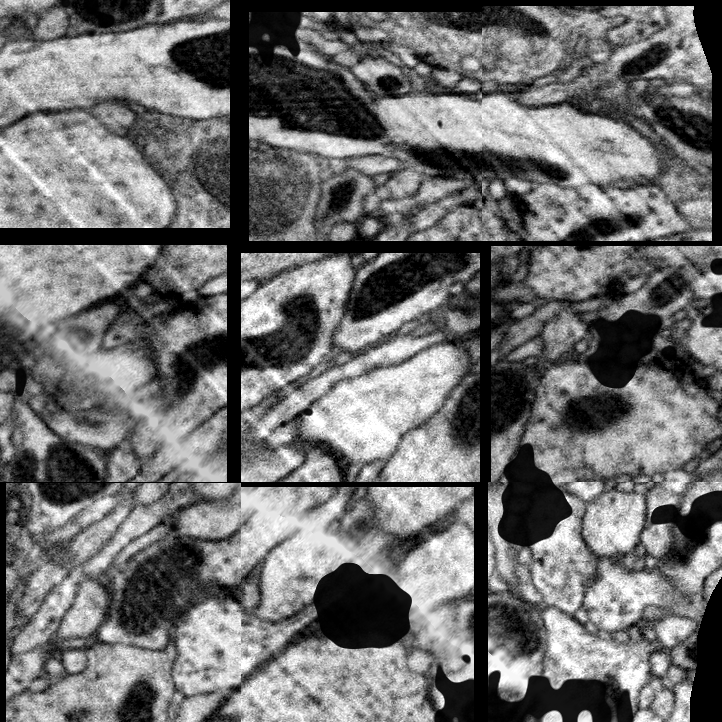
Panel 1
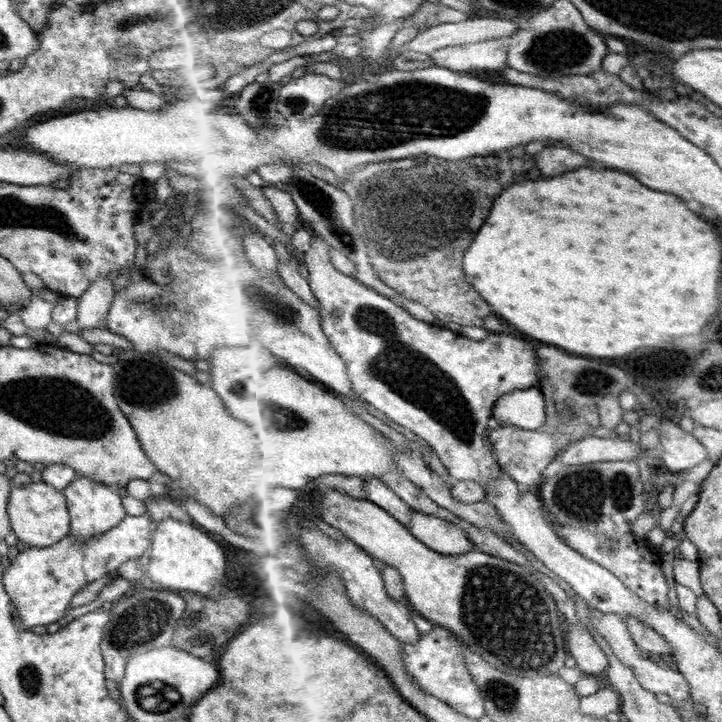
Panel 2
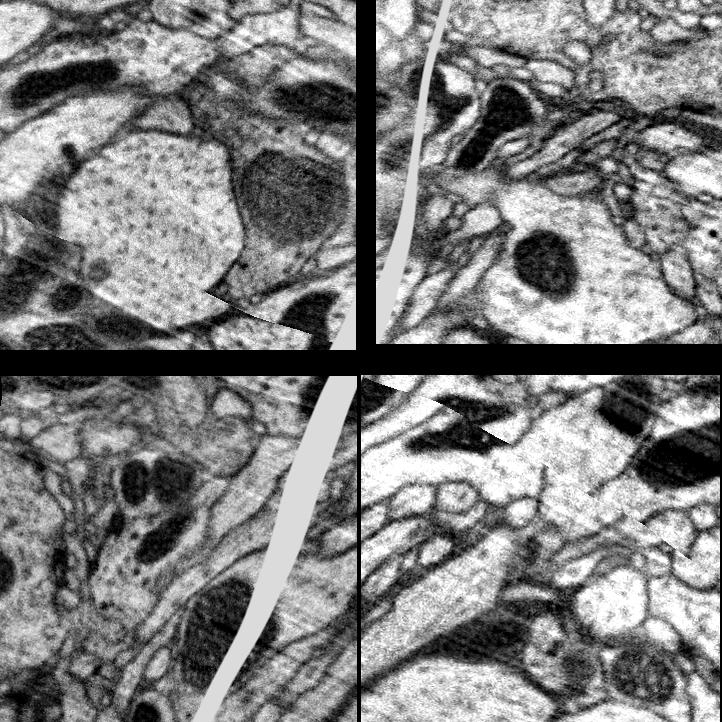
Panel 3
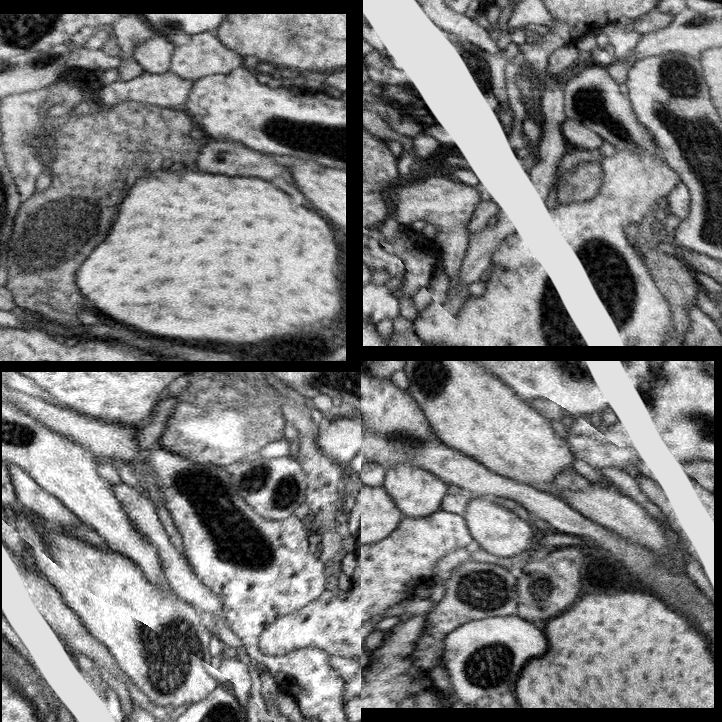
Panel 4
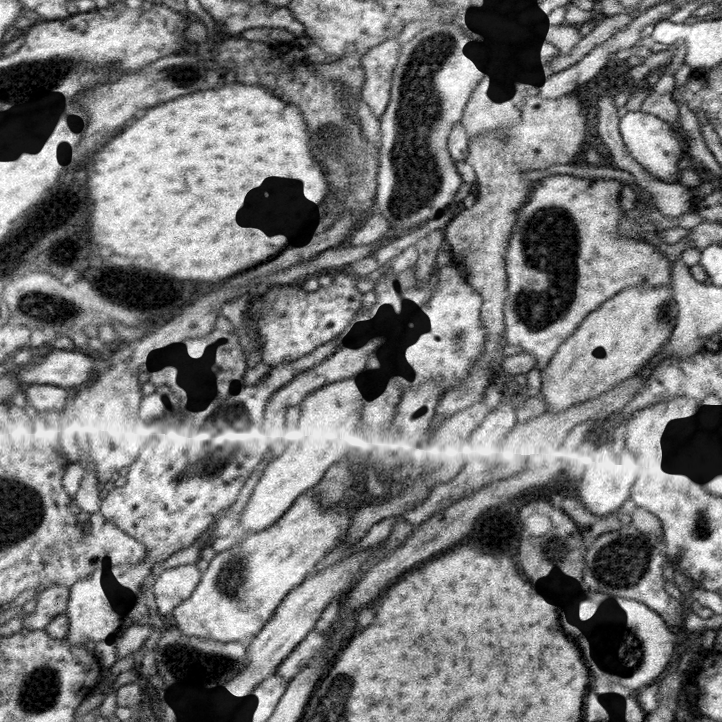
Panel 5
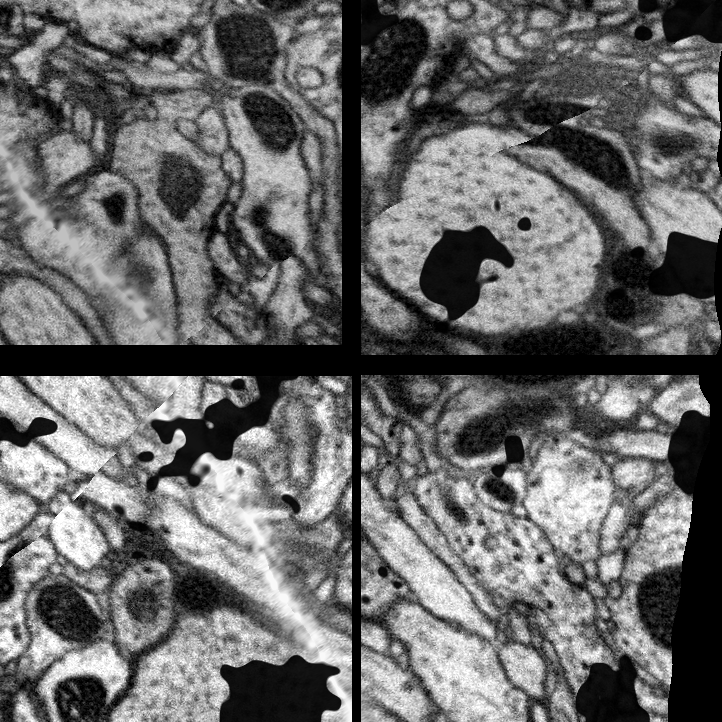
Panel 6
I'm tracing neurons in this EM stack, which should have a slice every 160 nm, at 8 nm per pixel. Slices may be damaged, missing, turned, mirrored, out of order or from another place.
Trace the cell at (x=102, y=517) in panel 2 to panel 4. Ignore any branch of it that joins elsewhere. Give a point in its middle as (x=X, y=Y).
(x=417, y=492)

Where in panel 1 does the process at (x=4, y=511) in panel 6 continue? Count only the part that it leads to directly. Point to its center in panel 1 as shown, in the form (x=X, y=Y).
(x=613, y=523)

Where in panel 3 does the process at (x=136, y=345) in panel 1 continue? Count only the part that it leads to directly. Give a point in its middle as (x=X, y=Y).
(x=229, y=404)

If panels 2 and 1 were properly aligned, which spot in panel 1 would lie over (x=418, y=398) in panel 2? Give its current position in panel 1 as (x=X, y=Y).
(x=220, y=368)

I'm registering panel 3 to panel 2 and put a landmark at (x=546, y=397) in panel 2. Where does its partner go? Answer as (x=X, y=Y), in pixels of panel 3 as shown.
(x=207, y=394)

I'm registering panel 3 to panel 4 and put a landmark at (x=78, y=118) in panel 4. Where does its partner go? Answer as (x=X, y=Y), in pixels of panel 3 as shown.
(x=298, y=82)

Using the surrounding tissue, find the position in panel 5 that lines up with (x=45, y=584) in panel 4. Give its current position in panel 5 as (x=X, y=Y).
(x=375, y=521)

